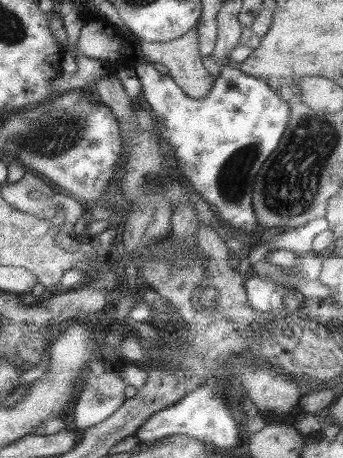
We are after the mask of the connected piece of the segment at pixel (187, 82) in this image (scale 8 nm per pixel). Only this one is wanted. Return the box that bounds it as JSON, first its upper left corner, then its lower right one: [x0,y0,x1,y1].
[138,23,214,99]

